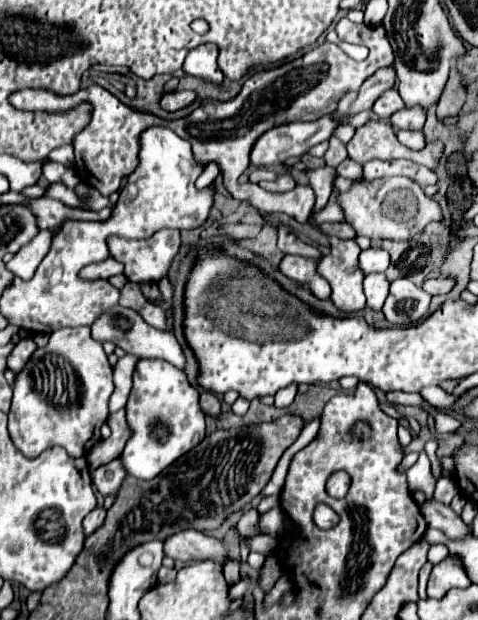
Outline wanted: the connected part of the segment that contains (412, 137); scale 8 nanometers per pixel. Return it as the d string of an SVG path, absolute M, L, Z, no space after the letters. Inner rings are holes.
M395 131L397 139L411 147L411 149L423 149L425 147L425 133L423 131Z

